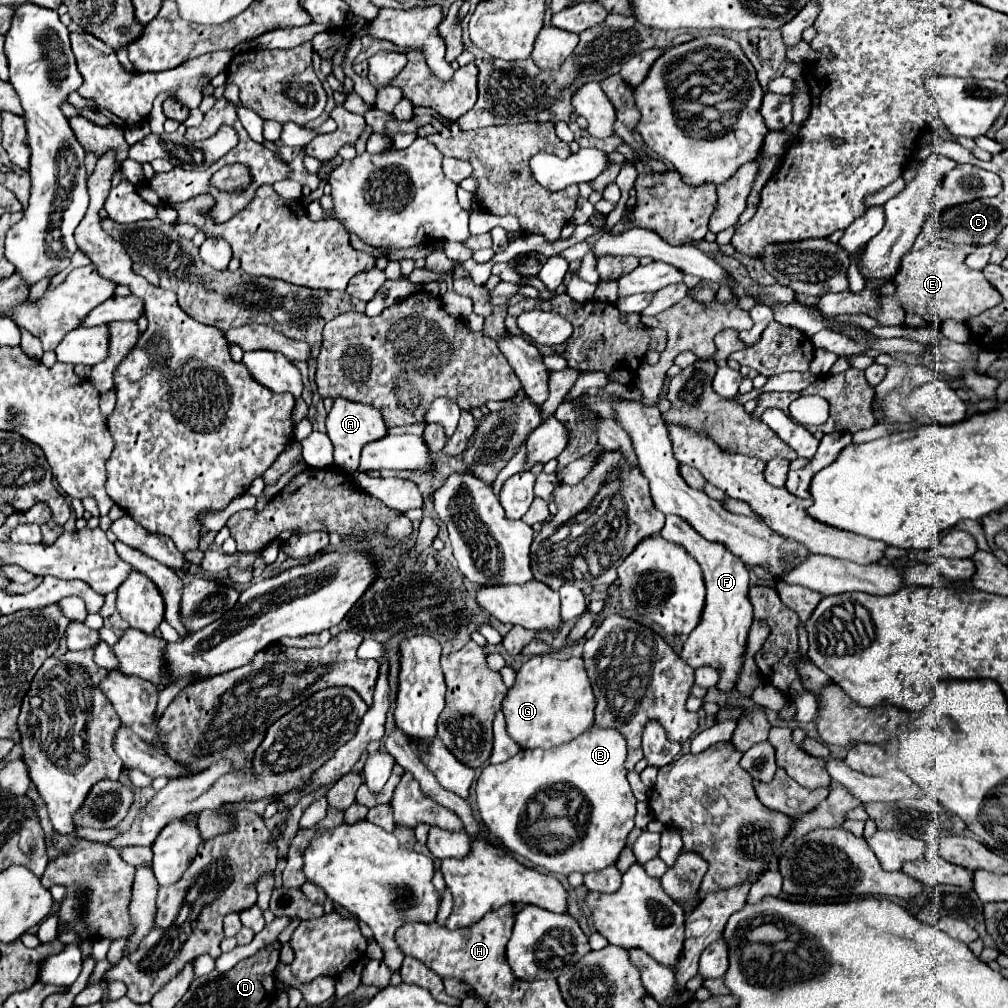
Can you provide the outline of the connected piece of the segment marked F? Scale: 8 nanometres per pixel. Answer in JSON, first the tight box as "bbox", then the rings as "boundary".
{"bbox":[660,514,752,690],"boundary":[[[668,514],[660,534],[666,540],[678,542],[686,548],[686,552],[700,564],[706,582],[706,604],[700,622],[684,642],[680,658],[686,660],[690,666],[704,666],[704,664],[714,666],[720,672],[718,688],[730,690],[734,688],[738,672],[742,668],[746,636],[752,624],[752,604],[748,600],[748,566],[738,556],[734,556],[726,546],[722,546],[720,542],[706,540],[686,520],[678,516]]]}

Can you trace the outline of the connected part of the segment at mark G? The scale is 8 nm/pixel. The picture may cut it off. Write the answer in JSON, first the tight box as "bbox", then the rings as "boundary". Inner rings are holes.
{"bbox":[502,654,594,750],"boundary":[[[548,654],[532,656],[516,672],[516,682],[508,690],[502,712],[506,716],[506,730],[522,748],[552,750],[572,742],[590,726],[594,726],[594,694],[582,658],[556,660]]]}

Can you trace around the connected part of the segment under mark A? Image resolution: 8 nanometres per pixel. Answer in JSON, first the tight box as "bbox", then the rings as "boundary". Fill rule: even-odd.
{"bbox":[326,398,386,472],"boundary":[[[336,398],[326,416],[326,434],[334,444],[334,462],[348,472],[356,472],[364,442],[372,442],[376,438],[386,436],[386,426],[384,426],[382,414],[376,408],[350,402],[346,398]]]}

